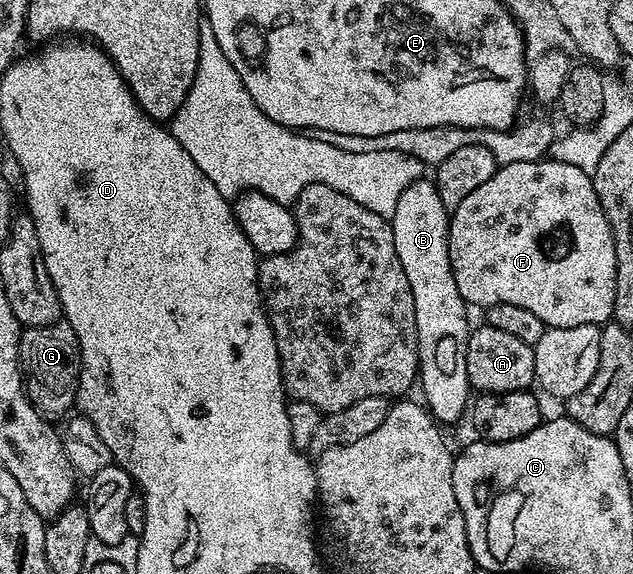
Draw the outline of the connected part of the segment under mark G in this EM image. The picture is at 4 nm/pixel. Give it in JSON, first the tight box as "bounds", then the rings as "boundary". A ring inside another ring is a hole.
{"bounds":[20,320,80,420],"boundary":[[[61,320],[45,326],[27,327],[20,336],[20,368],[26,375],[28,399],[36,405],[41,416],[49,420],[63,419],[69,413],[67,410],[76,406],[76,393],[80,387],[80,345],[68,322]]]}

